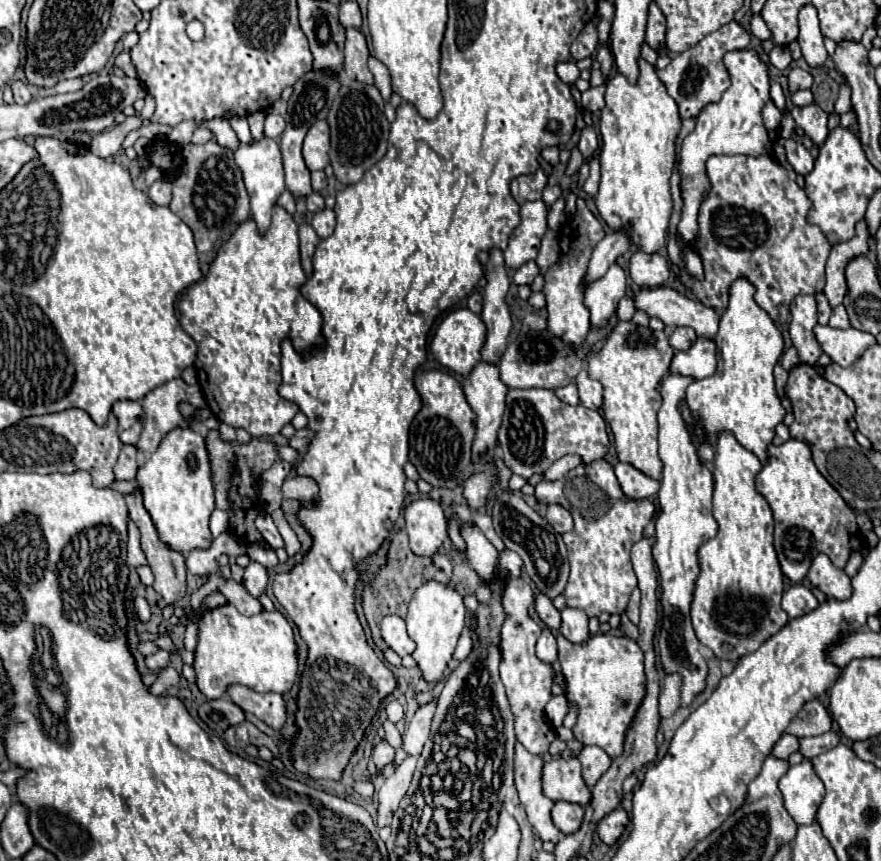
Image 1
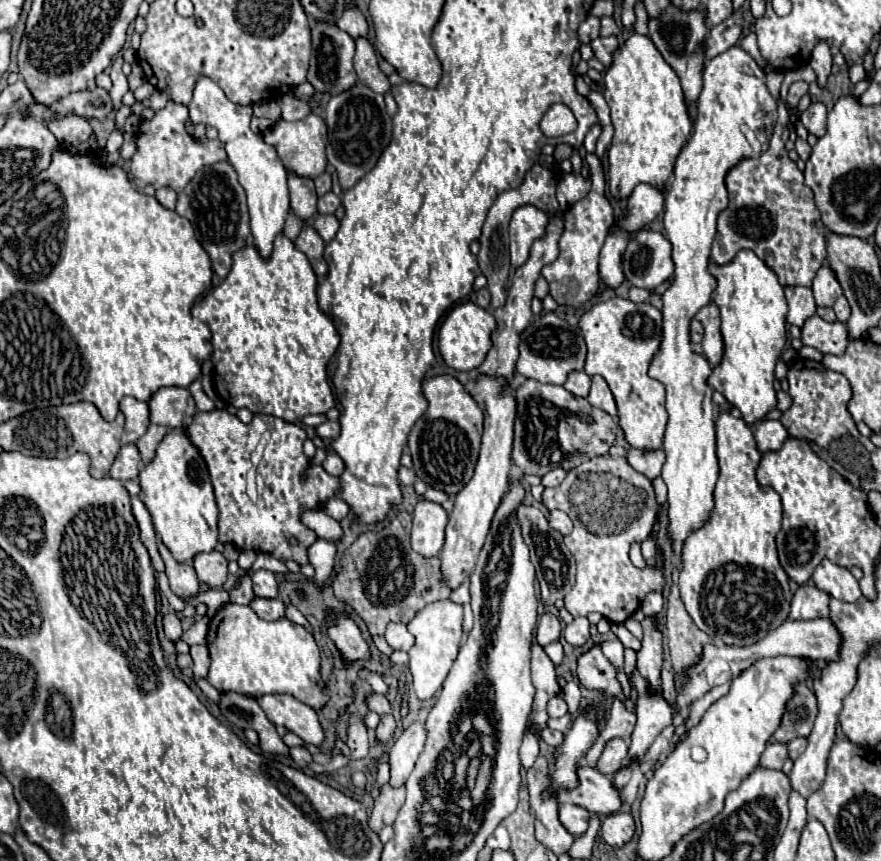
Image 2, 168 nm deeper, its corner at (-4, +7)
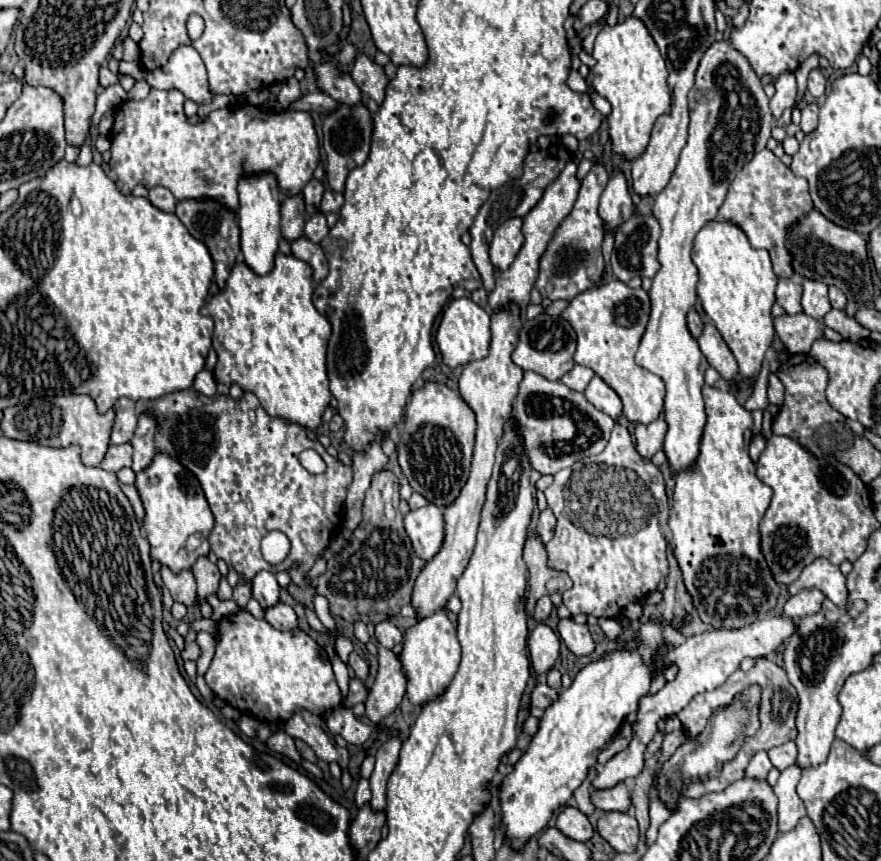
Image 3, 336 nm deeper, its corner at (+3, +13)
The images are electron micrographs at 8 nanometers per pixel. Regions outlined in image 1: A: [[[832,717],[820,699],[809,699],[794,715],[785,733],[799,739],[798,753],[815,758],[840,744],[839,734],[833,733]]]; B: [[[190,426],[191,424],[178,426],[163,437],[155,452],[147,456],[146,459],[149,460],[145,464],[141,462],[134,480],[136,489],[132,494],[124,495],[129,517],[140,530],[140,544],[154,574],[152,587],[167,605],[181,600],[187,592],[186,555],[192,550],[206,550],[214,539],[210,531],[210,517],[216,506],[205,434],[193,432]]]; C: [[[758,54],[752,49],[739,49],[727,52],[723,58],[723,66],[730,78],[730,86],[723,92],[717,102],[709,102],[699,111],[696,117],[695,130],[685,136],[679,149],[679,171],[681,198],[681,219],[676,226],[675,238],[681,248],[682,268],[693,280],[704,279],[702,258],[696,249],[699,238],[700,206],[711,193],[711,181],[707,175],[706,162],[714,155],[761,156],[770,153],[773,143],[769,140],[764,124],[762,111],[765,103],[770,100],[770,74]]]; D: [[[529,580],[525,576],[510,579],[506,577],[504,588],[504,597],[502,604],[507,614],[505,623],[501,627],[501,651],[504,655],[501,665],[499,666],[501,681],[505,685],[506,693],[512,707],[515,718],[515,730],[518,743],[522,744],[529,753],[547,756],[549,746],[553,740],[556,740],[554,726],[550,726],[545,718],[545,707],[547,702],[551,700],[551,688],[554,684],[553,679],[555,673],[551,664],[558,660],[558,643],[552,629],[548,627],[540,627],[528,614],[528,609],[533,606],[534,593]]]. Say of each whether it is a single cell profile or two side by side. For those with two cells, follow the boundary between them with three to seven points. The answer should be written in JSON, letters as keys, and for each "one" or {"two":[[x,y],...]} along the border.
{"A":{"two":[[830,731],[814,735],[799,739]]},"B":{"two":[[136,488],[140,494],[144,509],[152,519],[157,536],[171,549],[185,557]]},"C":"one","D":{"two":[[542,628],[534,645],[535,654],[541,660],[550,664]]}}

